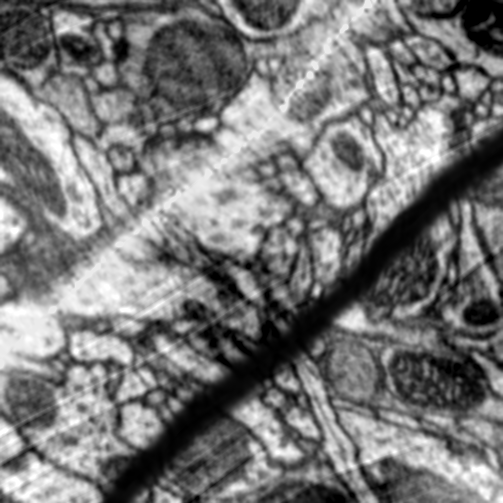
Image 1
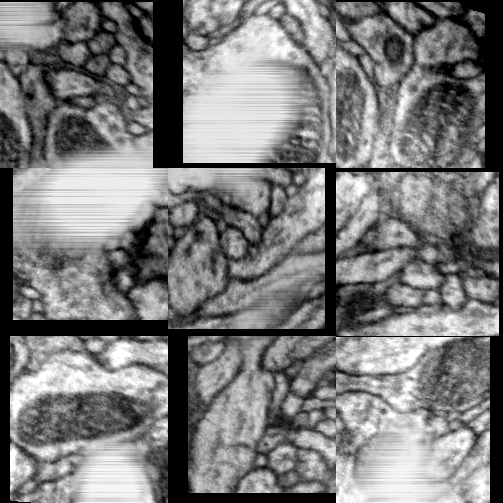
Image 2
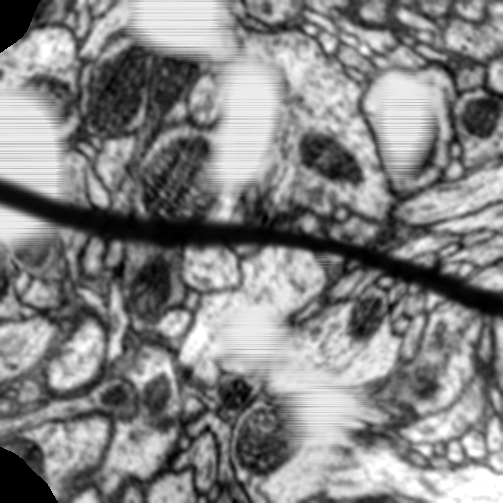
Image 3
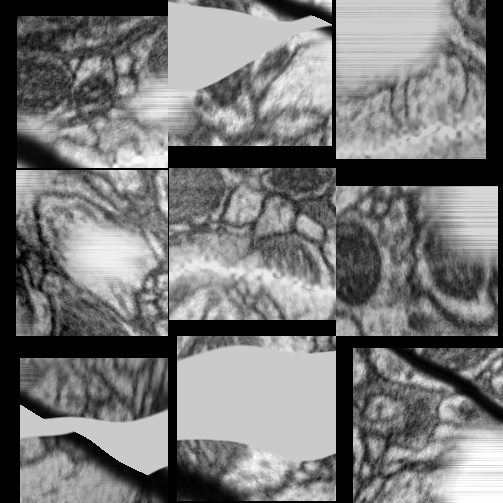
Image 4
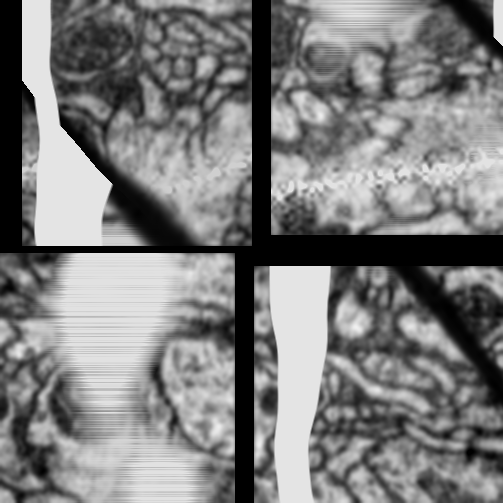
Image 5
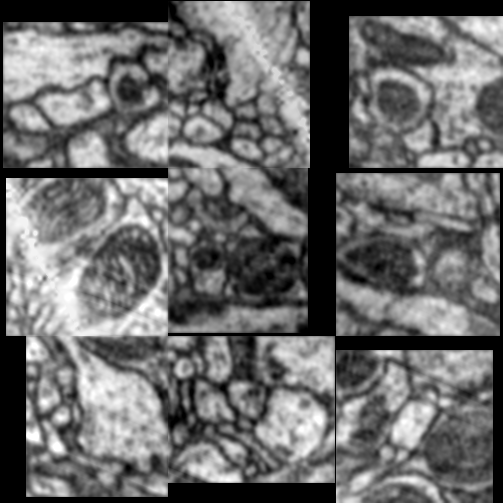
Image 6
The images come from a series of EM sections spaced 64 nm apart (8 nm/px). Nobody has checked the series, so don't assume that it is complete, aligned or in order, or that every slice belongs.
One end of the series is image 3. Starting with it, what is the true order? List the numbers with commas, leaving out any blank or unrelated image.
3, 5, 4, 6, 1, 2

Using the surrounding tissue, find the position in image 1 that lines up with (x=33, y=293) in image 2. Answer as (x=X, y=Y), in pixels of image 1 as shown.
(x=103, y=63)

